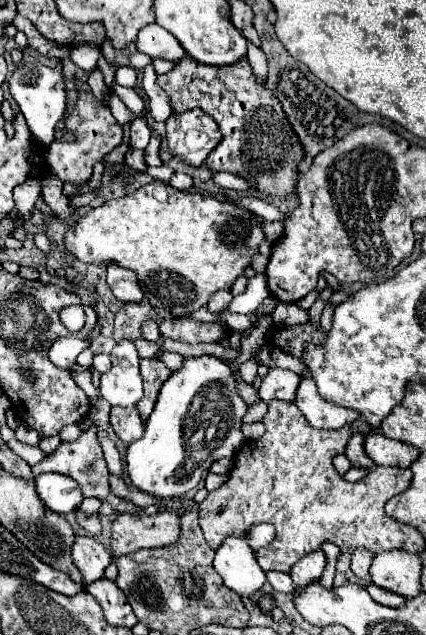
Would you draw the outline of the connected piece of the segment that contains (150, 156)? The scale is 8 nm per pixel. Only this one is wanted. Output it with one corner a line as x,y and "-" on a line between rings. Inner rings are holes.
150,128
151,131
151,139
148,144
148,146
144,150
144,158
149,166
154,166
154,167
159,167
163,163
159,159
159,146
160,146
160,137
158,134
153,134
152,129

